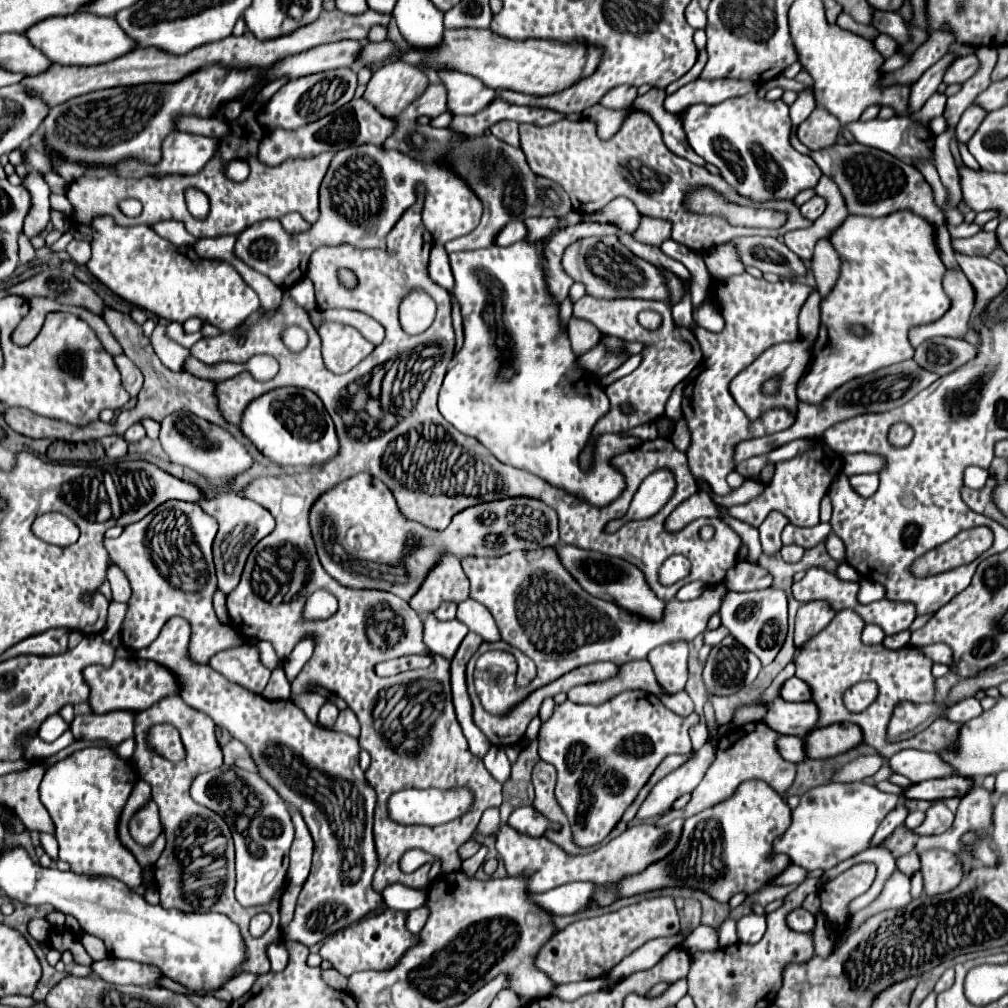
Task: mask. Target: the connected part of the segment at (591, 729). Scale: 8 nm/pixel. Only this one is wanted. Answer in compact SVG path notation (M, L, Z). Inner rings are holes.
M625 690L597 706L575 704L571 700L565 700L563 704L555 706L551 718L541 724L537 734L539 756L541 760L553 764L557 770L555 796L569 818L569 824L573 828L573 842L577 846L589 848L603 842L605 836L621 820L623 812L627 810L631 800L637 796L637 792L645 786L653 770L661 764L661 760L669 754L691 752L691 740L687 730L697 720L699 720L697 714L689 718L681 718L673 714L661 704L657 696L645 690Z

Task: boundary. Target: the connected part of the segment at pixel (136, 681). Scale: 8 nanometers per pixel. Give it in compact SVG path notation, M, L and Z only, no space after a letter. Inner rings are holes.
M129 658L129 660L115 660L111 668L103 668L99 664L87 666L83 672L83 680L89 682L89 706L93 714L107 714L113 710L131 710L141 712L161 698L179 692L179 684L175 676L157 662Z

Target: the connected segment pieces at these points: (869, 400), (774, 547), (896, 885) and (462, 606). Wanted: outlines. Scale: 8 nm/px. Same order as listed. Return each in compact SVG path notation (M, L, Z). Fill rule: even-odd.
M913 358L903 360L901 364L893 364L889 368L881 368L881 372L871 372L869 376L861 376L857 380L849 380L849 384L843 384L841 388L837 388L837 392L833 392L833 396L829 396L829 400L823 400L821 404L801 404L797 406L797 420L791 428L771 434L771 436L763 436L763 438L753 438L747 442L741 442L735 448L735 464L751 458L751 456L759 456L759 454L767 454L777 446L783 446L791 440L797 438L819 438L827 428L831 428L833 424L837 424L839 420L847 420L853 418L857 414L869 414L869 412L885 412L891 408L897 408L901 404L905 404L907 400L911 400L915 394L919 392L919 366L915 364Z
M771 512L765 522L761 524L759 536L761 536L761 546L765 554L775 554L781 550L781 532L789 524L789 520L781 512Z
M895 870L895 872L887 878L881 894L879 894L867 908L863 908L863 910L859 910L859 912L853 914L853 922L851 922L851 924L857 926L857 924L865 922L869 916L873 916L873 914L877 914L877 912L881 912L881 910L905 908L905 906L911 902L909 890L911 890L911 886L909 886L909 876L905 876L903 872Z
M468 598L457 605L457 620L461 620L469 630L483 636L485 642L497 642L501 640L499 628L495 626L495 620L491 612L479 602Z

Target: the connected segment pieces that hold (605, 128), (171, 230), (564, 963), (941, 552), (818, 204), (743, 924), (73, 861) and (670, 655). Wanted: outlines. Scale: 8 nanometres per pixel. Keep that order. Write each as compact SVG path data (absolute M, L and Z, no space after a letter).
M595 104L583 112L583 118L593 120L597 124L597 136L611 138L615 132L619 132L621 120L625 120L625 116L629 116L629 112L633 112L633 110L627 110L627 108L625 110L609 110L609 108L603 108L601 104Z
M163 220L163 222L157 222L151 226L161 238L169 240L171 244L175 246L191 246L195 244L195 238L185 230L183 224L179 222L171 222L171 220Z
M657 896L633 906L625 906L617 912L607 912L597 918L585 918L569 924L543 944L535 964L553 980L553 984L593 980L605 976L609 968L617 966L625 956L635 952L645 942L659 936L673 936L679 928L675 900L671 896Z
M985 526L969 528L965 532L959 532L953 540L933 548L929 554L917 558L909 572L917 578L923 574L941 574L947 570L953 570L957 566L973 562L977 556L981 556L989 548L989 530Z
M813 196L811 200L807 200L803 206L801 206L801 214L807 218L807 220L817 220L825 210L825 200L819 198L819 196Z
M747 914L737 922L737 938L742 944L755 944L763 938L767 927L766 915Z
M89 746L73 752L51 766L41 782L41 802L55 824L59 860L69 862L71 870L85 876L111 876L129 888L141 886L141 866L117 838L117 816L137 782L129 762L115 756L109 748Z
M665 644L655 648L647 656L657 682L661 684L661 692L673 694L681 692L687 682L687 644Z

